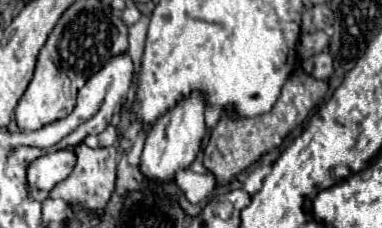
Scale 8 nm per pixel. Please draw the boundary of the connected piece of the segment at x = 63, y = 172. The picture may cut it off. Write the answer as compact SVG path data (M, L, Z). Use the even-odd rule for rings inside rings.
M55 151L47 153L39 159L35 159L27 167L27 187L29 191L41 189L41 191L51 191L57 183L61 183L69 173L73 171L73 151Z

